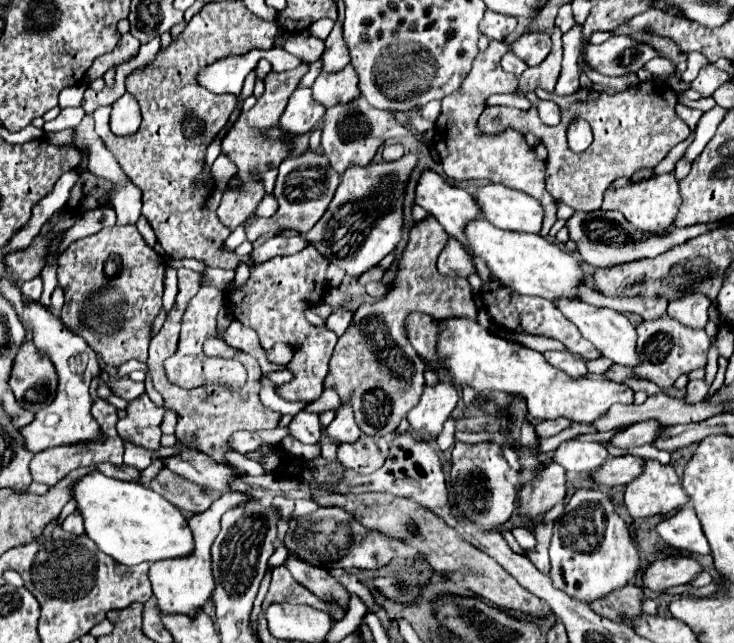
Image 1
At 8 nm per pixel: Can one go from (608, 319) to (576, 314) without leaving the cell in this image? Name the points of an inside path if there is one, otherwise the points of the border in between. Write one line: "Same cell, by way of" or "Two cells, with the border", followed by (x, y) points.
Same cell, by way of (592, 318)

